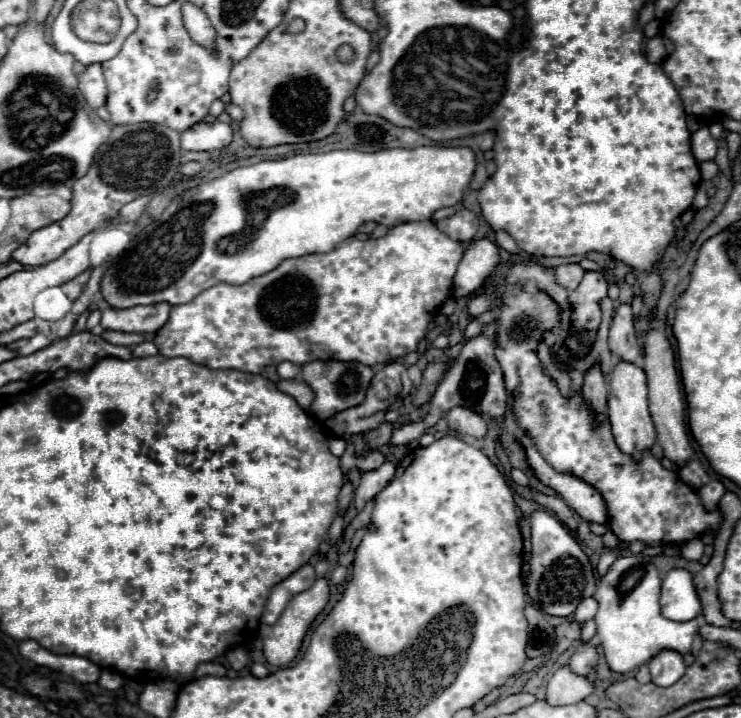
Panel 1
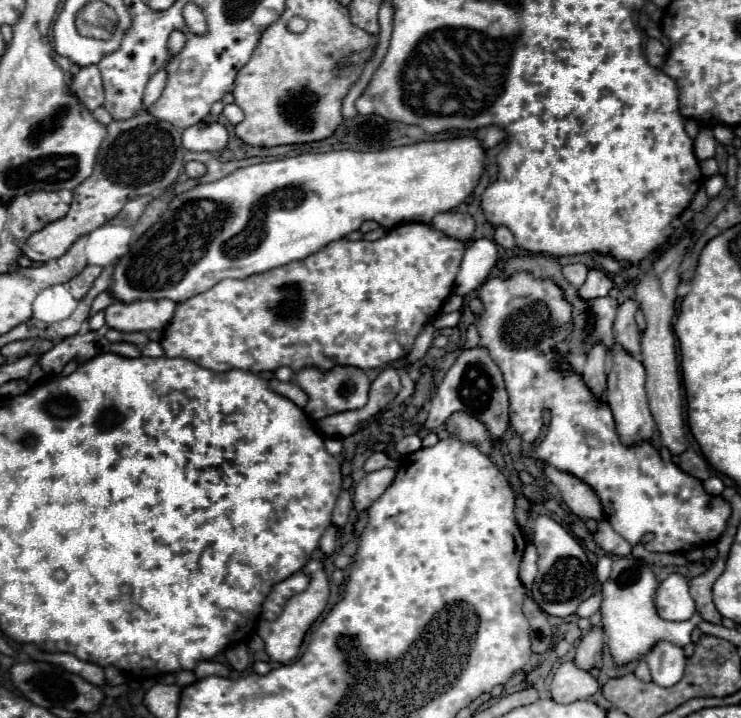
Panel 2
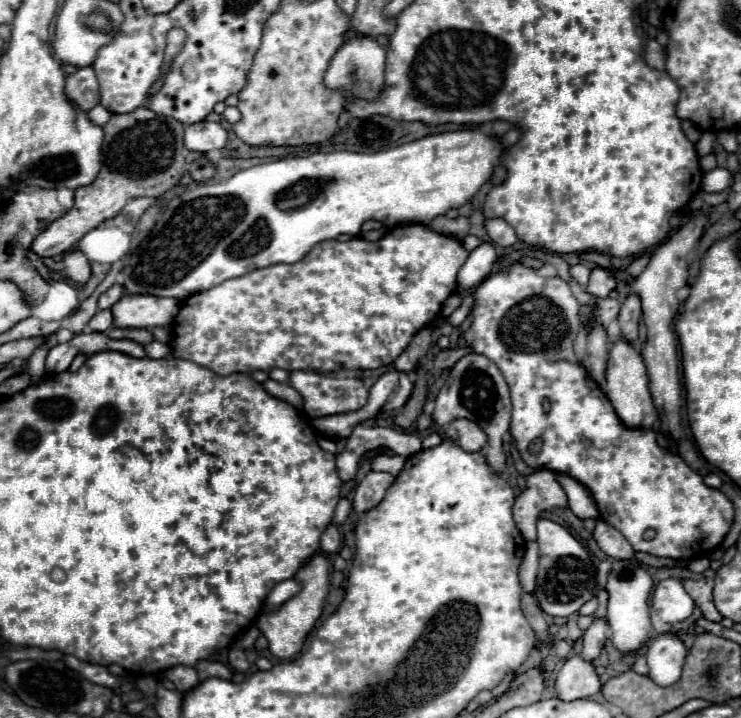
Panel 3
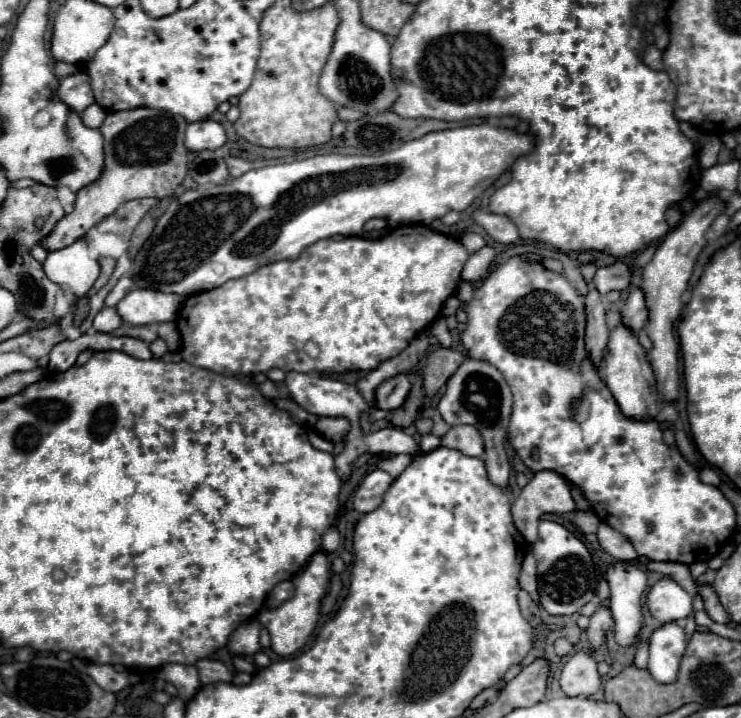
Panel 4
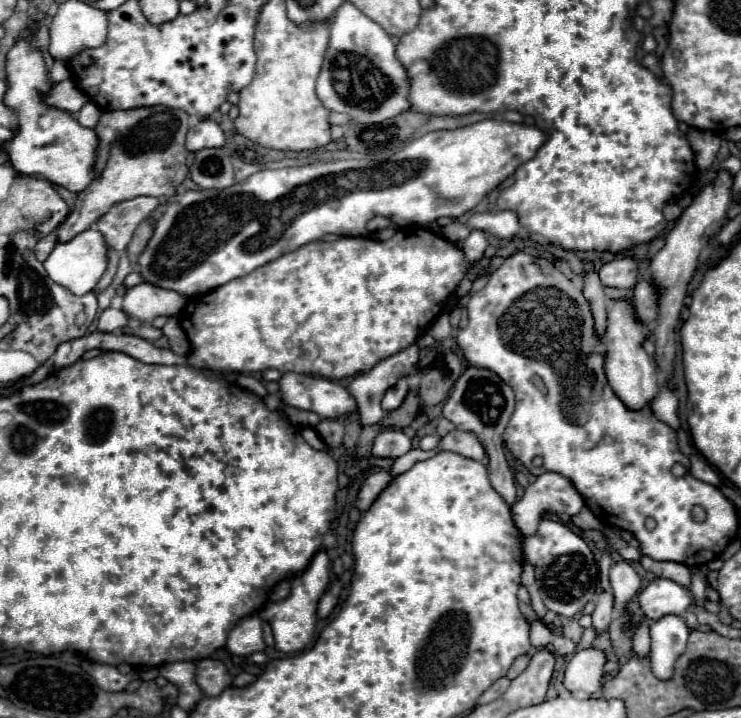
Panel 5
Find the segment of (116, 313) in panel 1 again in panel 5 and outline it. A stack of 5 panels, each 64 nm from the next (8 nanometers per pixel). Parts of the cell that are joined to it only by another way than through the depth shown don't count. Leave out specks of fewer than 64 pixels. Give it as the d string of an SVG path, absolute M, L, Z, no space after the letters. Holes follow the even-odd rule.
M142 282L128 290L124 296L124 312L144 324L150 324L156 316L174 316L184 308L184 298L178 292Z

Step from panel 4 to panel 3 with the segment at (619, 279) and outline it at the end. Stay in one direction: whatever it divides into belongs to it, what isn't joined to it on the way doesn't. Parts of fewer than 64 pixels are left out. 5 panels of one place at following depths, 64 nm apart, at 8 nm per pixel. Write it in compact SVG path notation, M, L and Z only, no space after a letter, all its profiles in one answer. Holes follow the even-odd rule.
M594 268L588 282L588 292L598 298L606 298L618 286L616 276L606 268Z

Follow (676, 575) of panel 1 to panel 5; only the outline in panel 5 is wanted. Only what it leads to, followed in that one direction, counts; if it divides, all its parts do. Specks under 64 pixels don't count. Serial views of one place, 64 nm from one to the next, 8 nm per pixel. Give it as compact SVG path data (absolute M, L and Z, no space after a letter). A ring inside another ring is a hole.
M656 578L638 594L640 608L646 618L660 620L664 614L682 614L690 606L690 596L686 588L668 580Z

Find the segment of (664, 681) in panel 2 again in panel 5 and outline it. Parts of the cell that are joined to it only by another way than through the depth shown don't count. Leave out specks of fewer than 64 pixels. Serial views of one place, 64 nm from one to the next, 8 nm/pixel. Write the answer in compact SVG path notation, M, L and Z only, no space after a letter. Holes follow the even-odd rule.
M668 614L650 626L650 638L652 638L650 664L652 664L652 672L658 678L666 680L668 676L672 676L676 656L684 652L688 634L690 628L686 626L684 618L676 614Z

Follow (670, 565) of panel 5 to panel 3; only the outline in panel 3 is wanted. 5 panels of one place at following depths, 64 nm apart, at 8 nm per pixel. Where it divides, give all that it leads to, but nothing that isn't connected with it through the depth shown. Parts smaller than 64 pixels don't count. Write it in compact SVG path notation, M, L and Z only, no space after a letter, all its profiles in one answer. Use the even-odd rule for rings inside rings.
M700 578L700 580L682 580L686 592L692 596L692 600L700 606L704 618L712 622L722 622L722 614L714 606L712 590L714 590L714 580L712 578Z

